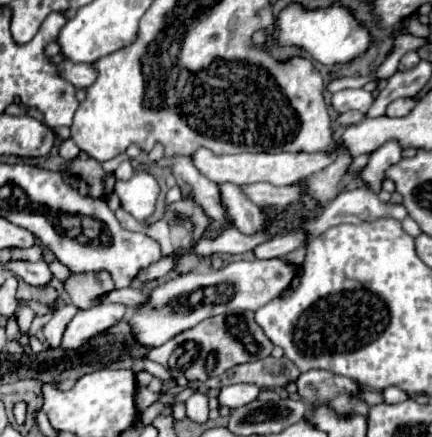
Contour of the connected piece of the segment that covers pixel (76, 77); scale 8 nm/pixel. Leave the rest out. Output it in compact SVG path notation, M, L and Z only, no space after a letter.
M62 61L58 65L58 75L76 89L86 89L92 85L92 77L96 77L96 73L92 73L92 65L72 65L70 61Z

